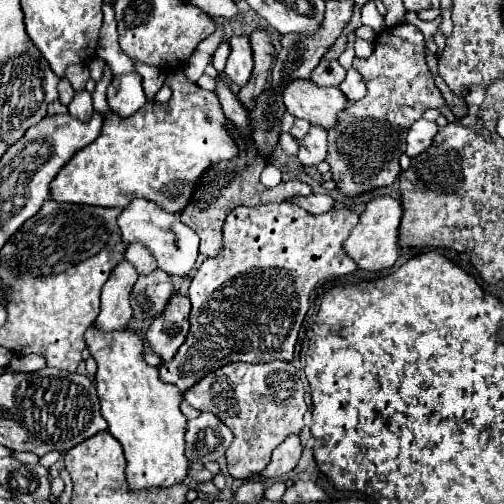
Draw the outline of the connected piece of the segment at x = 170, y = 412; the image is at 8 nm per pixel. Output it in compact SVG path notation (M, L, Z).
M92 327L84 333L86 345L90 349L90 355L96 357L98 371L96 371L96 389L98 399L102 405L102 417L108 423L108 431L120 441L126 457L126 481L130 491L148 491L148 489L168 489L172 485L184 483L188 477L188 457L186 457L186 425L188 419L180 411L182 395L176 391L176 387L168 387L158 377L158 367L148 367L142 359L142 339L124 329L114 331L110 335L100 335L98 331L92 331Z

